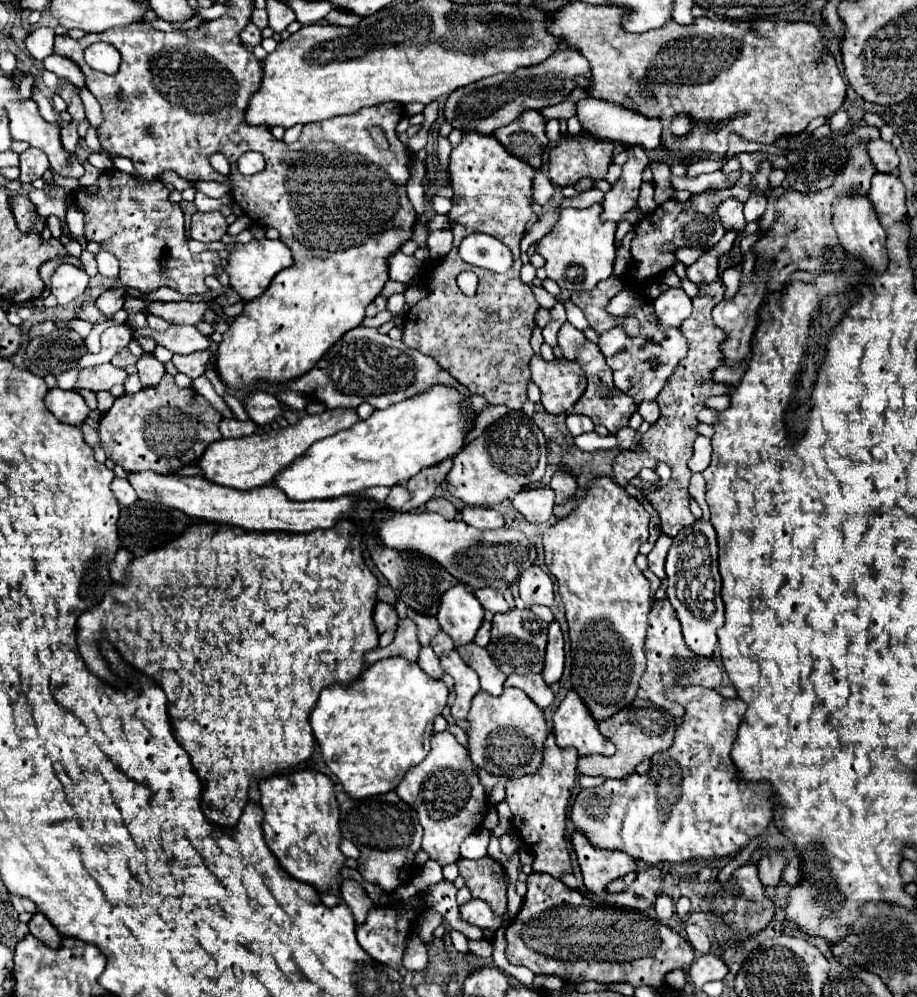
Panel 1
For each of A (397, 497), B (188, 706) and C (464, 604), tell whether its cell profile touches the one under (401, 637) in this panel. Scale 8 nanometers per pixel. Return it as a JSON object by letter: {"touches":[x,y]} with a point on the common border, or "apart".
{"A":"apart","B":{"touches":[366,654]},"C":"apart"}

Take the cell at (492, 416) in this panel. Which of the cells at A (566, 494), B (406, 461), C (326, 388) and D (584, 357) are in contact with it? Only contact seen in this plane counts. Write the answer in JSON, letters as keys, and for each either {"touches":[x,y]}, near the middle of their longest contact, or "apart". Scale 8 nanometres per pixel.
{"A":"apart","B":{"touches":[468,432]},"C":{"touches":[482,411]},"D":"apart"}

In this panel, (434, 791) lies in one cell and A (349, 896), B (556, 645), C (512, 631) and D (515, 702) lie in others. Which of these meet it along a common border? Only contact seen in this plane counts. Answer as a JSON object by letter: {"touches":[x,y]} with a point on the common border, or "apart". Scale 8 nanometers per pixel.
{"A":"apart","B":"apart","C":"apart","D":{"touches":[470,758]}}

